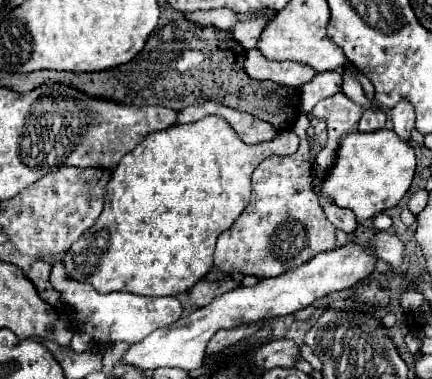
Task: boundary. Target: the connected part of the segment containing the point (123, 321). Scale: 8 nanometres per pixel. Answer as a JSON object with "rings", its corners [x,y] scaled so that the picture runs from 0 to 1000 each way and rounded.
{"rings":[[[130,691],[120,702],[116,749],[125,765],[139,770],[139,792],[167,813],[176,871],[181,871],[181,860],[199,865],[222,913],[255,913],[273,897],[296,902],[296,908],[319,908],[343,881],[352,881],[361,865],[389,860],[389,855],[407,850],[407,839],[421,834],[421,802],[412,797],[412,786],[398,786],[398,781],[343,786],[343,781],[319,781],[306,770],[231,776],[218,765],[218,755],[157,734],[153,702],[144,691]]]}

